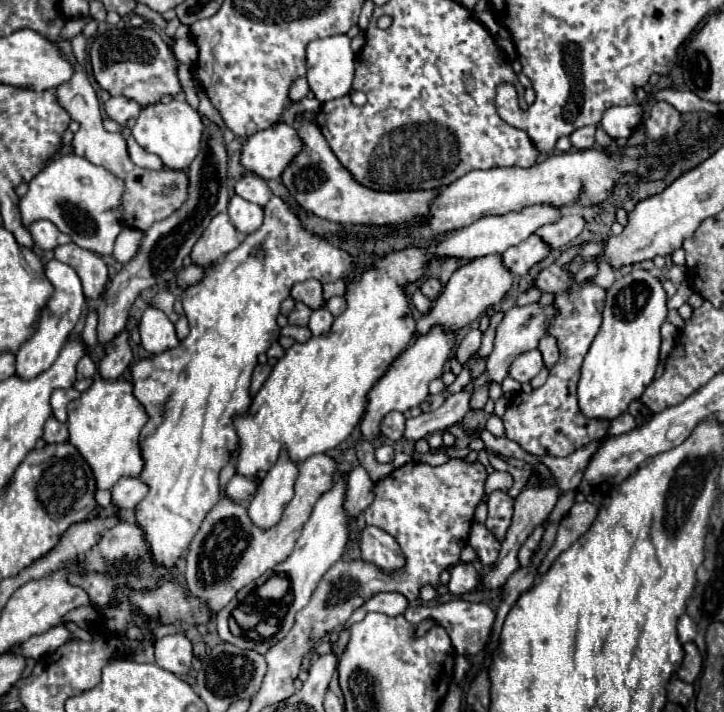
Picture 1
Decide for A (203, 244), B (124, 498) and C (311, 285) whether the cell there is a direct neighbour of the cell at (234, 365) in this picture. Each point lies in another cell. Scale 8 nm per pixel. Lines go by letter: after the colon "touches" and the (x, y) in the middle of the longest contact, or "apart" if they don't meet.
A: touches (226, 254)
B: touches (146, 491)
C: touches (304, 280)

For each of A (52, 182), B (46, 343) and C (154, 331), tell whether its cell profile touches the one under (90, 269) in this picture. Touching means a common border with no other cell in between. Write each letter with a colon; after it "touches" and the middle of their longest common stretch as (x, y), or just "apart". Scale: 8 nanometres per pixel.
A: touches (88, 249)
B: touches (76, 274)
C: apart

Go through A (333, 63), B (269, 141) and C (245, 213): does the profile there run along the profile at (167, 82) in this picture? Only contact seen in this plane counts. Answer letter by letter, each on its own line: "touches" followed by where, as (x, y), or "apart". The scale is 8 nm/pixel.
A: apart
B: apart
C: apart

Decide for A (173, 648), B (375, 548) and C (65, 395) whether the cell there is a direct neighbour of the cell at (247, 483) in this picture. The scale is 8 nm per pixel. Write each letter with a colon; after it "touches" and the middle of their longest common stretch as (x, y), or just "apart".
A: apart
B: apart
C: apart

